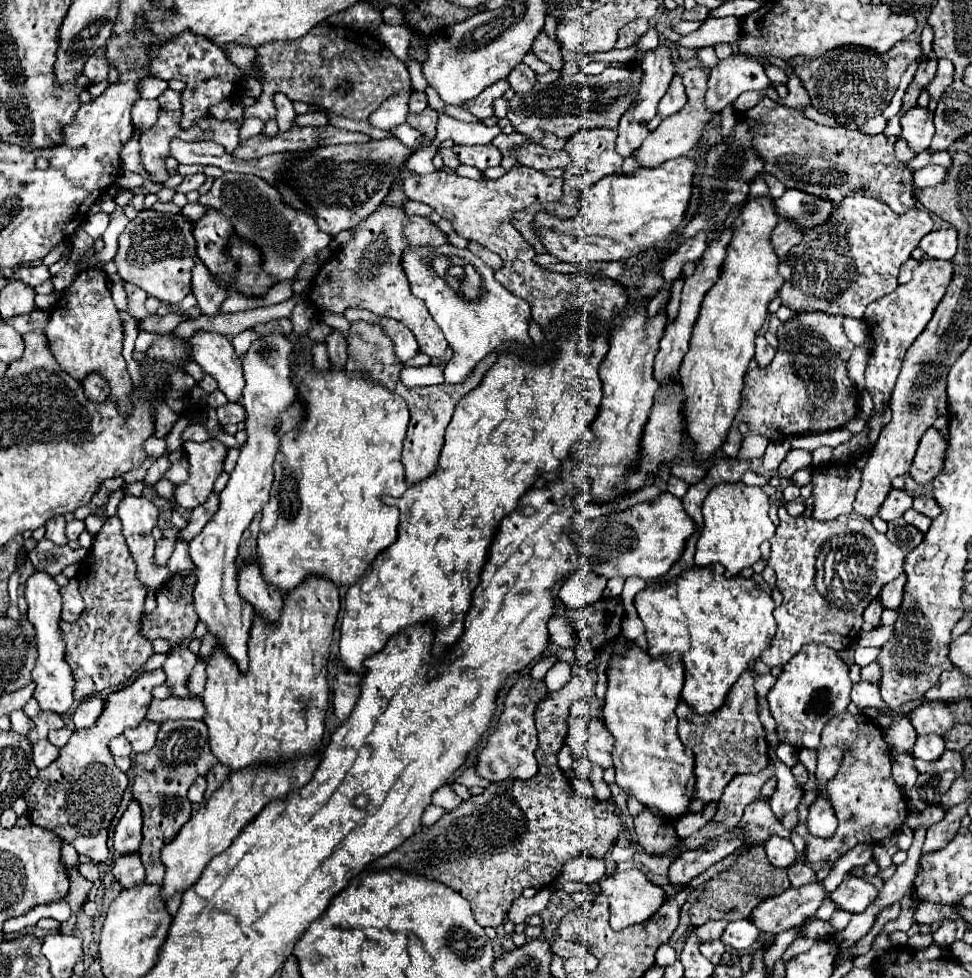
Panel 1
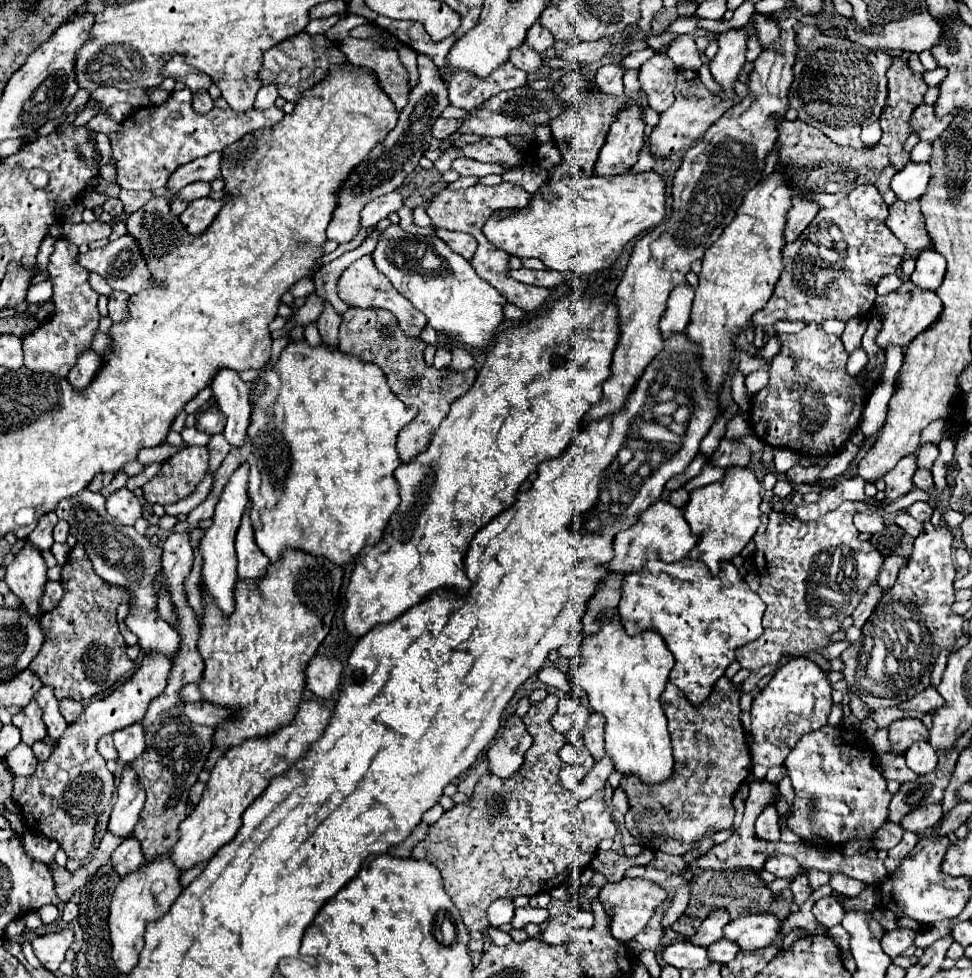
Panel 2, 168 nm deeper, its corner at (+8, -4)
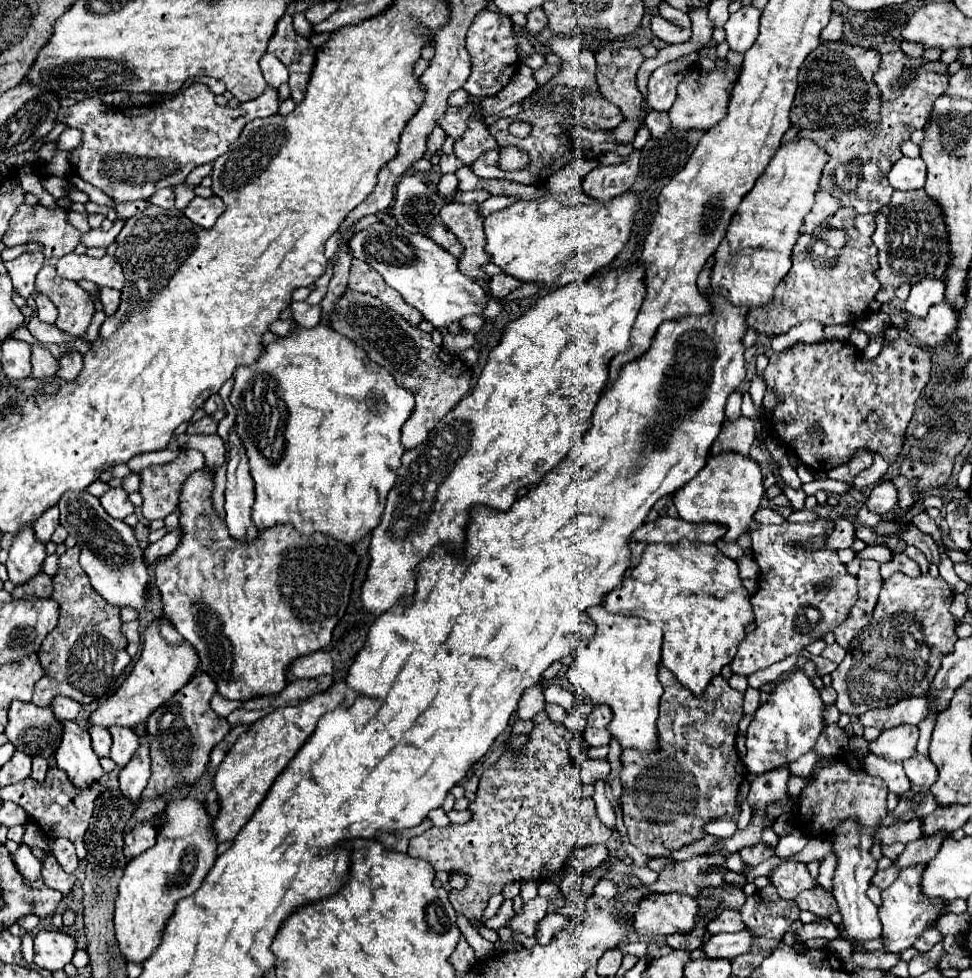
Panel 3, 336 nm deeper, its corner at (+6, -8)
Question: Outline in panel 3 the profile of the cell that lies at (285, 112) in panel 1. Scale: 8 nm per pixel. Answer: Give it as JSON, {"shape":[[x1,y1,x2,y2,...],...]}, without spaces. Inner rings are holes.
{"shape":[[265,53,265,57,261,59,261,71,263,71,265,81,267,81,271,87,275,87,275,89,279,89,279,85,289,79,287,67,285,67,277,57,273,57,271,53]]}

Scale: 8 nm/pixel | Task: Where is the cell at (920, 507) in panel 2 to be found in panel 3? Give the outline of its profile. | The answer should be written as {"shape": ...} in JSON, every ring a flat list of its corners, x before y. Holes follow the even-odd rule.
{"shape":[[923,511,923,513,917,513,913,519,911,519,911,523,917,527,917,529,921,529,923,533,927,533,927,535,931,535,935,541,937,539,941,539,941,531,939,531,939,527,937,527,937,523]]}

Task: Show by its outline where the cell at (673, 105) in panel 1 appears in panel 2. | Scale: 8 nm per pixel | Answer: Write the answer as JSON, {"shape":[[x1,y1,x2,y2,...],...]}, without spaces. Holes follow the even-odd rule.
{"shape":[[657,53,641,65,639,83,649,97,649,107,653,111,663,113,675,101,675,77,677,67,665,53]]}

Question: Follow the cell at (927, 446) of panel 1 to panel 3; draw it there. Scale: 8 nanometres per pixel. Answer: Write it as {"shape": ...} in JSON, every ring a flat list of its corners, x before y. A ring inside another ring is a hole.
{"shape":[[881,481,877,487,873,487,865,501,865,507,877,515,889,513,895,505,897,505,897,489,889,481]]}

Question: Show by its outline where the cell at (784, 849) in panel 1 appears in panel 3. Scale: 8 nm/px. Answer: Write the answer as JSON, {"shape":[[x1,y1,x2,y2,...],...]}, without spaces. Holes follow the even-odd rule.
{"shape":[[783,863,771,873,769,879,783,899,795,899,801,891,817,887,817,881,809,875,805,863]]}

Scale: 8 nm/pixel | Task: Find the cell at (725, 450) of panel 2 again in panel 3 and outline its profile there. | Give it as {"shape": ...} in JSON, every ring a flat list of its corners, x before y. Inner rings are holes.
{"shape":[[739,417,735,421,725,421,721,433,717,435,717,441,711,445,711,455,717,455,721,451,737,451,737,453,749,453,749,447,755,441,755,423,749,417]]}

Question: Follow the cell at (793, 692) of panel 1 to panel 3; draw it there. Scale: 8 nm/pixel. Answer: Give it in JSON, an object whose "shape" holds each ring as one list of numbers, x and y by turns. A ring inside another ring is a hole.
{"shape":[[795,671,787,681,779,683,775,691,769,695,769,701,755,711,753,721,749,723,747,755,743,759,745,767,751,773,759,775,777,769,785,763,791,763,799,759,803,753,807,753,815,745,819,733,823,731,823,707,825,705,821,701,819,691,801,671]]}

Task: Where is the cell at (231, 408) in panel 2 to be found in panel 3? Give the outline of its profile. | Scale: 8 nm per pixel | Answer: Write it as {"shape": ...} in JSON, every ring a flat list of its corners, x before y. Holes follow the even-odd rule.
{"shape":[[231,431,229,435,229,463,227,463,227,489,225,489,225,523,229,533,239,541,253,541,257,537,257,527,251,521,251,505,255,501,253,479,247,465,245,447]]}

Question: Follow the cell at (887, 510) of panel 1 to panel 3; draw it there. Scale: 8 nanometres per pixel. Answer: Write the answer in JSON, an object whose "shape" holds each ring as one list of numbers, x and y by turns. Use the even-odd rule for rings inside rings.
{"shape":[[837,519,835,521,835,529,829,535,829,549,847,549,851,547,851,543,855,541,855,533,853,533,853,525,847,519]]}

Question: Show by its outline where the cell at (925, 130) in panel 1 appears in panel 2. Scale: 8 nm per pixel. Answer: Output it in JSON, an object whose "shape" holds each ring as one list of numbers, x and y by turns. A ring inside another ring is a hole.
{"shape":[[919,105,919,109,915,109,915,113,911,115,911,129,915,135,919,135,921,141,933,143,935,137,939,137,939,133,947,129,951,119,953,117,937,119,931,105]]}

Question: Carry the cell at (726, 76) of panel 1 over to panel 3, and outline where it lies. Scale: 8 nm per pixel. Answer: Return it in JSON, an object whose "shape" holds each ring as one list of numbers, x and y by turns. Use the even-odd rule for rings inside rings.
{"shape":[[741,5,737,13,729,15,729,21,723,25,729,49,745,53,753,45,759,33,759,17,761,11,755,9,753,5]]}

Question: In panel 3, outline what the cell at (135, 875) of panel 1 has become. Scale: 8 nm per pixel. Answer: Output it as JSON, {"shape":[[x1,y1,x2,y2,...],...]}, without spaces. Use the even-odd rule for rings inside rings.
{"shape":[[145,821,137,827,133,827,127,835,125,835,125,857,133,859,137,857,137,853,147,851,157,837,157,829,153,829,153,821]]}

